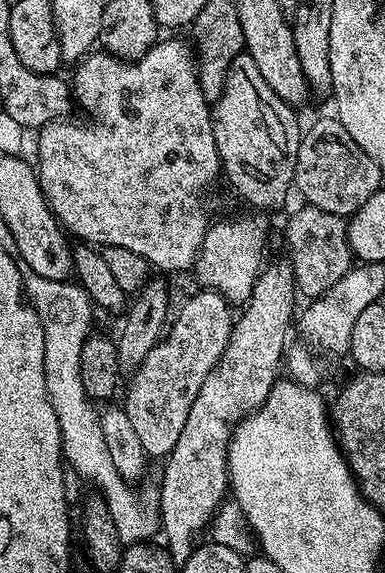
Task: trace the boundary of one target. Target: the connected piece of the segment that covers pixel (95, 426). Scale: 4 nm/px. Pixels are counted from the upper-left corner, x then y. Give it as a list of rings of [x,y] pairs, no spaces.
[[[28,268],[22,269],[21,280],[25,284],[29,303],[39,316],[39,324],[43,324],[43,370],[47,380],[47,396],[51,396],[51,408],[55,408],[55,416],[59,416],[61,453],[64,461],[70,471],[77,470],[79,477],[86,478],[98,486],[94,487],[104,498],[122,543],[140,543],[144,534],[158,533],[161,525],[158,499],[145,498],[140,502],[133,495],[134,487],[126,482],[123,476],[119,476],[115,463],[107,452],[107,440],[103,440],[98,411],[87,392],[83,392],[81,353],[83,344],[94,329],[95,303],[84,288],[73,280],[49,280],[47,276],[39,276]]]

